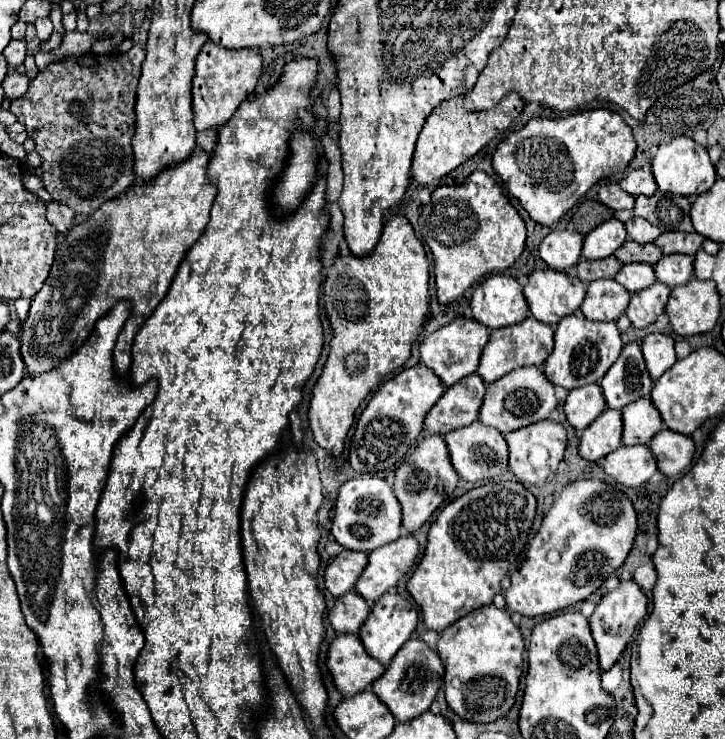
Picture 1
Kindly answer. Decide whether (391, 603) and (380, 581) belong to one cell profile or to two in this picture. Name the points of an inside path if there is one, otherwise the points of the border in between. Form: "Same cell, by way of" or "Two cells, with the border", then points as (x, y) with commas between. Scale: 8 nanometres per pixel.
Two cells, with the border (372, 605), (375, 605), (377, 603), (377, 600), (380, 600), (381, 596), (384, 596), (387, 592), (395, 590)

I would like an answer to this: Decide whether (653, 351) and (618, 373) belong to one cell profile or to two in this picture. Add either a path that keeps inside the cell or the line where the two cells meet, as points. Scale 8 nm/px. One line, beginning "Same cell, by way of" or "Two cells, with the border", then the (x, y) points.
Two cells, with the border (639, 340), (641, 350), (643, 351), (643, 356), (645, 357), (647, 370), (649, 371), (649, 374), (651, 375), (651, 378), (654, 381)

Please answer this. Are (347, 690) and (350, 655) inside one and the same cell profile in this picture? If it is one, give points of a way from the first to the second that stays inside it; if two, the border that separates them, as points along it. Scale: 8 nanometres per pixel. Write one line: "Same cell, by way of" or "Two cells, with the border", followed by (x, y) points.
Same cell, by way of (351, 673)

